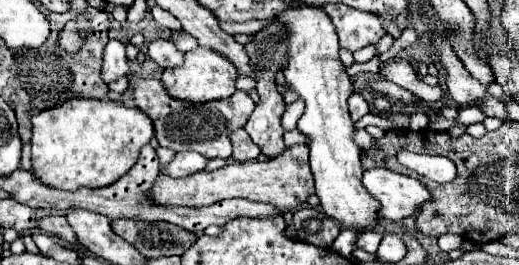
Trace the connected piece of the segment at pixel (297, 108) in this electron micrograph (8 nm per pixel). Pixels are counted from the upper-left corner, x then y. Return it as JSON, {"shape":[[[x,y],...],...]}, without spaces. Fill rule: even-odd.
{"shape":[[[297,99],[292,104],[286,106],[281,120],[285,132],[291,131],[297,127],[297,122],[304,113],[304,109],[305,104],[301,99]]]}

